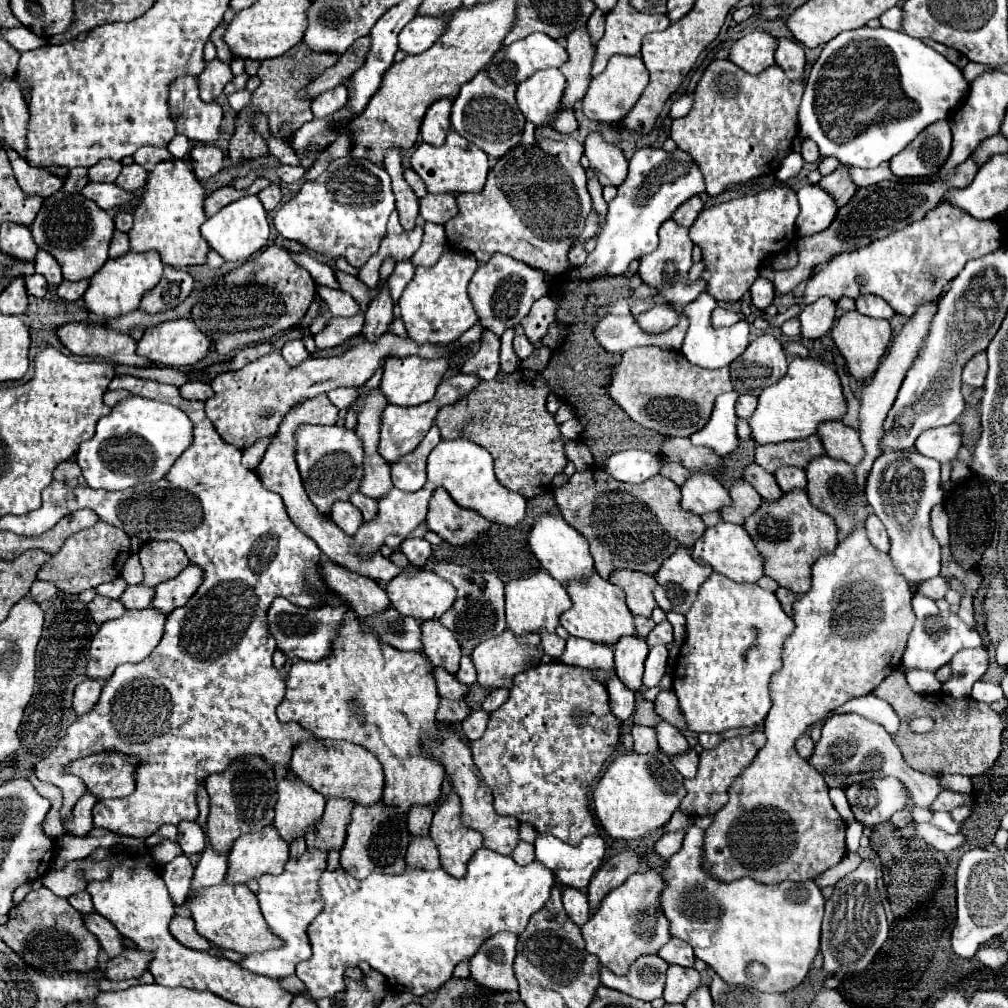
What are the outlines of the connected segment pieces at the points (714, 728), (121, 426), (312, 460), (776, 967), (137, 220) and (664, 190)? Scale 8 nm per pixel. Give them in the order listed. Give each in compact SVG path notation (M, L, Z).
M712 572L700 586L692 608L686 612L686 638L672 672L672 690L678 696L686 728L696 734L720 734L730 728L756 726L764 722L768 710L772 708L770 676L780 670L782 644L792 628L794 622L786 616L774 592L766 592L756 584L738 584L722 574Z
M132 394L120 400L108 416L98 420L96 434L80 444L76 462L90 488L126 490L164 478L190 444L192 422L180 408Z
M300 424L296 430L296 464L308 492L308 498L320 510L320 514L328 516L334 500L348 500L348 492L356 492L362 476L362 444L354 436L354 430L338 428L338 426L314 426L314 424Z
M690 826L686 830L682 848L664 864L664 874L662 876L664 876L666 886L664 886L664 896L662 896L662 908L664 908L664 914L668 916L668 922L670 922L670 934L688 942L694 948L696 958L704 960L728 984L750 986L750 988L756 988L760 992L780 992L780 994L798 986L804 980L804 976L808 974L816 952L820 950L820 922L822 922L822 914L824 914L824 898L820 894L820 888L814 882L782 882L782 884L776 884L776 886L766 886L766 884L754 882L748 876L740 878L740 880L734 880L730 884L720 884L718 880L712 880L708 874L704 874L704 870L700 868L700 864L702 864L702 838L704 838L704 830L700 830L696 826Z
M172 158L162 160L148 174L144 194L134 212L134 226L128 232L130 250L144 252L156 250L160 260L168 266L194 266L204 264L210 250L208 242L200 236L200 224L204 224L204 186L196 180L188 160Z
M640 148L630 158L628 176L620 184L618 194L608 202L608 214L596 236L596 248L588 254L580 266L568 266L576 270L580 280L594 280L602 276L618 276L628 272L628 264L658 248L658 228L672 212L690 196L704 192L700 170L682 150L666 152L662 148Z

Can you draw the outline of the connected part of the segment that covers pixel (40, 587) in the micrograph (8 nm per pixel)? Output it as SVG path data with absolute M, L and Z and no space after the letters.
M36 580L32 584L32 588L30 588L30 596L36 602L44 602L44 600L48 600L54 594L58 594L58 588L52 582L46 582L46 580Z

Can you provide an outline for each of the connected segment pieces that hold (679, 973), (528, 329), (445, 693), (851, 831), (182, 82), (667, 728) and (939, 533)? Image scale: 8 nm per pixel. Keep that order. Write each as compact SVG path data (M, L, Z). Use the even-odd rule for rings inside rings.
M670 966L666 972L666 986L664 986L662 998L668 1004L684 1002L688 998L688 994L700 986L700 982L702 982L702 976L694 968Z
M546 294L542 298L538 298L532 308L530 308L530 314L522 320L522 326L524 326L524 334L526 338L536 344L548 330L548 326L556 320L554 318L556 314L556 302Z
M432 668L436 686L438 686L438 694L442 698L450 698L450 700L460 700L464 698L464 694L468 692L466 684L460 684L450 672L446 672L444 668Z
M852 822L846 828L846 848L848 852L858 852L858 842L862 838L862 824L860 822Z
M182 74L182 76L178 76L170 84L168 108L170 108L172 120L176 124L176 132L178 134L184 134L190 142L212 144L218 138L218 134L220 134L220 122L222 122L222 108L216 102L204 102L198 96L198 82L196 82L194 76Z
M662 720L654 730L656 730L656 736L658 736L660 750L662 750L664 754L674 756L674 754L682 754L682 752L690 750L686 738L684 738L684 736L680 734L680 730L674 728L670 722Z
M936 504L932 508L932 532L938 538L942 550L950 546L950 538L948 538L948 516L946 516L942 504Z

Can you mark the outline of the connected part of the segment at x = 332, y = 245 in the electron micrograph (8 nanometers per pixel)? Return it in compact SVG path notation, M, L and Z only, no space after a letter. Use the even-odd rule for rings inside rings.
M344 156L332 160L316 180L306 182L290 202L280 206L274 214L274 226L284 238L296 240L332 260L344 256L354 268L360 268L380 246L392 210L394 194L388 172L366 158Z

